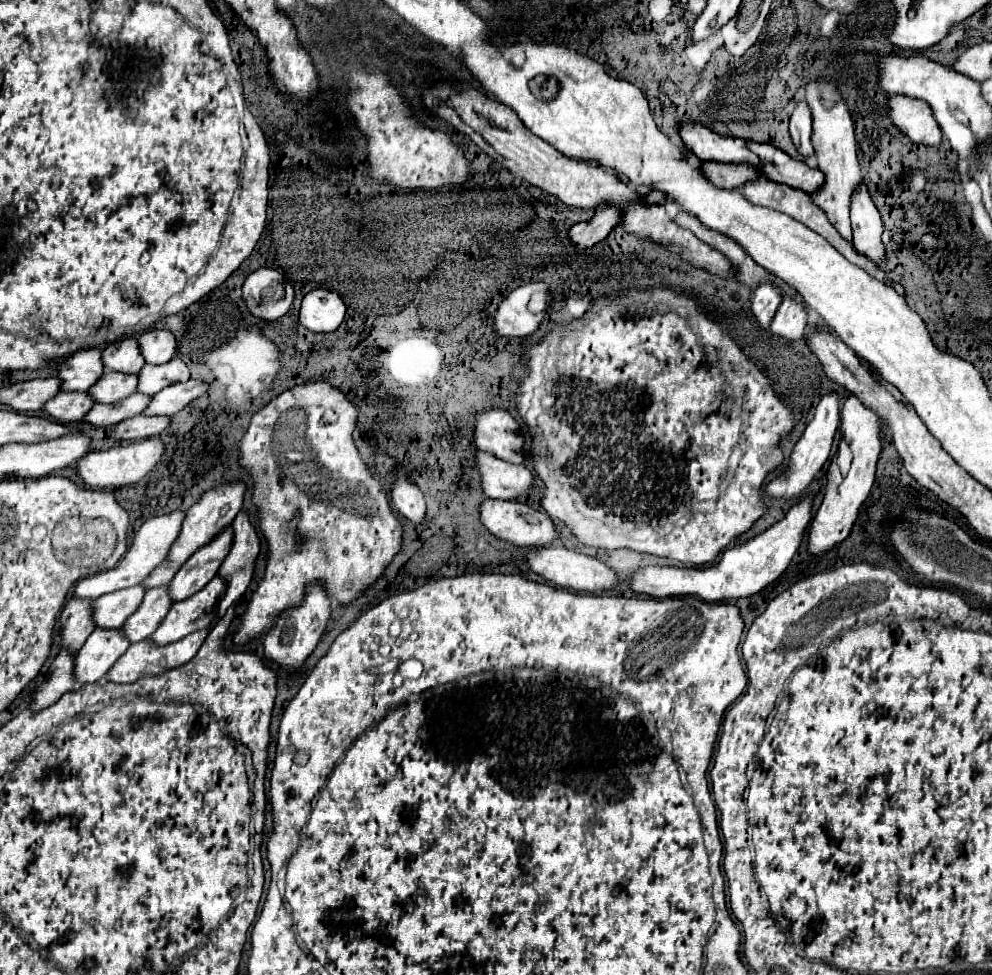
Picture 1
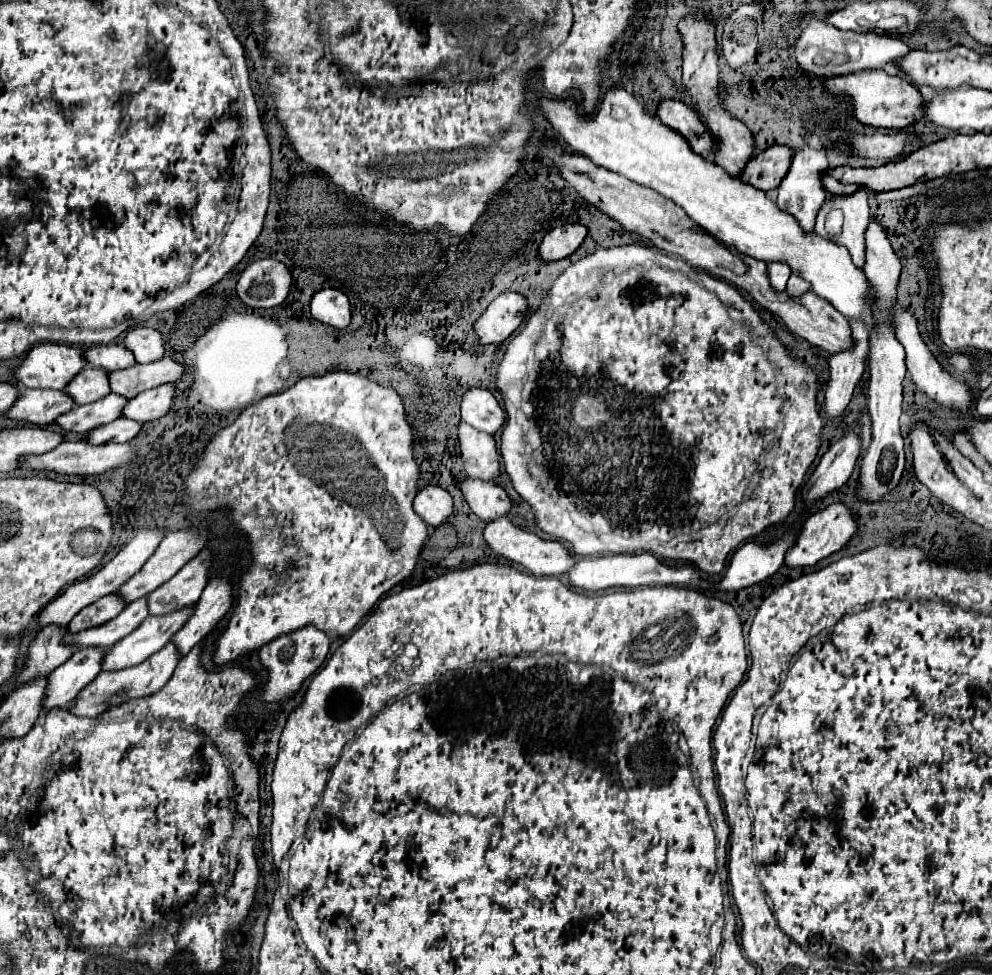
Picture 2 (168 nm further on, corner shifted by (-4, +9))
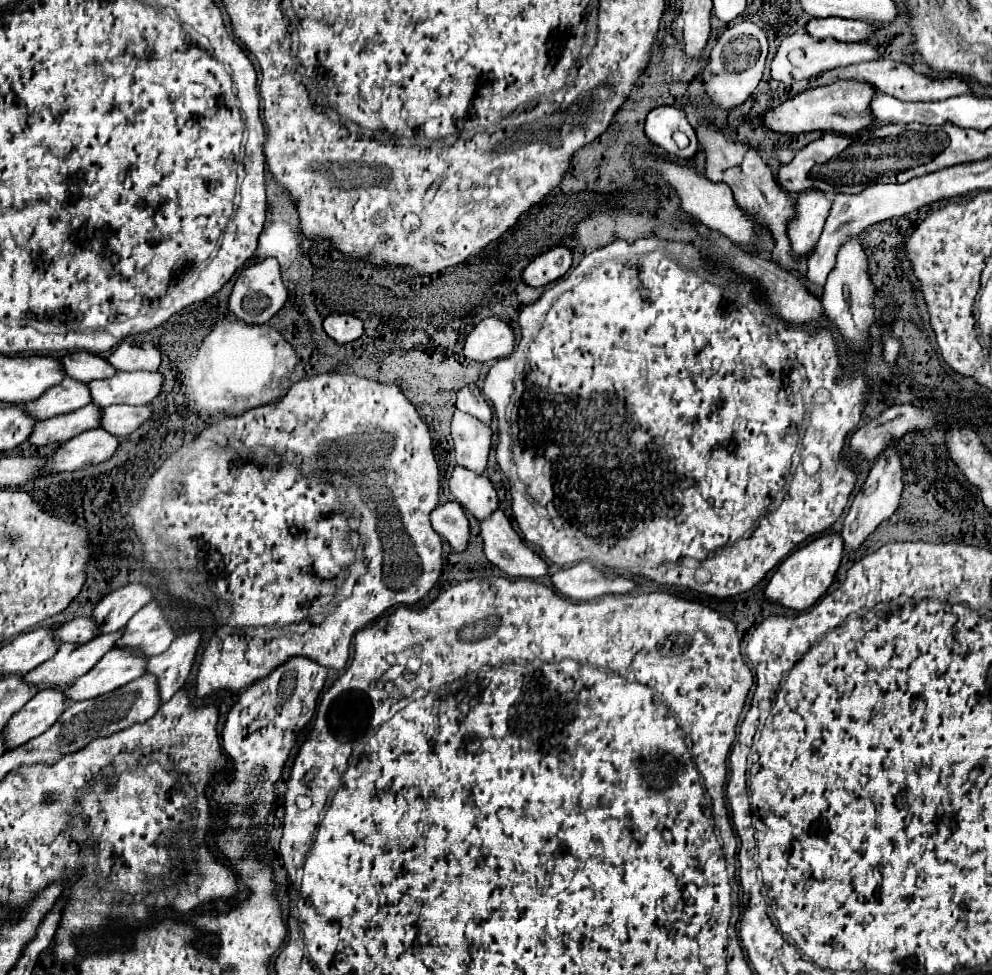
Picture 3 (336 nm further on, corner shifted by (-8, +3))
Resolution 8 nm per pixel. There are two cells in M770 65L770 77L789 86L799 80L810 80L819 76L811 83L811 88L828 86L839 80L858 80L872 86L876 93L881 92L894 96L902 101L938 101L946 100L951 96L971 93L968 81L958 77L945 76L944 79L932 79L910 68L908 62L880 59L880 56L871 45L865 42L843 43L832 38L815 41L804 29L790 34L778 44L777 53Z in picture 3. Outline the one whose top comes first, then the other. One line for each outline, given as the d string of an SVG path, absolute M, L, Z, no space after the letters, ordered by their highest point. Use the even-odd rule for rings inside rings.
M804 29L790 34L778 44L777 53L770 65L770 77L779 80L784 85L789 86L799 80L810 80L813 76L819 76L834 68L852 66L863 62L880 59L880 56L871 45L865 42L843 43L832 38L815 41Z
M878 59L852 66L834 68L819 75L819 78L811 83L811 88L828 86L839 80L858 80L866 82L872 86L876 93L881 92L888 96L894 96L902 101L938 101L946 100L951 96L971 93L971 87L968 81L958 77L945 76L944 79L932 79L919 73L915 73L910 68L908 62L895 62L894 60Z

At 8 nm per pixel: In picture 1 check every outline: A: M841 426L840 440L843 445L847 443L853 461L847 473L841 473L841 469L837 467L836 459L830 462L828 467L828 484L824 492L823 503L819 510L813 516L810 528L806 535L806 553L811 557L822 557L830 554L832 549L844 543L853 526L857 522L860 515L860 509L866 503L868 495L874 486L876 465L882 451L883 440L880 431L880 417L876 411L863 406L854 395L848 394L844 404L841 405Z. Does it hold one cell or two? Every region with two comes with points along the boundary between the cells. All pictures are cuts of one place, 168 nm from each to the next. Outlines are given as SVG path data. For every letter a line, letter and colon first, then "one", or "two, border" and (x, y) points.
A: one

